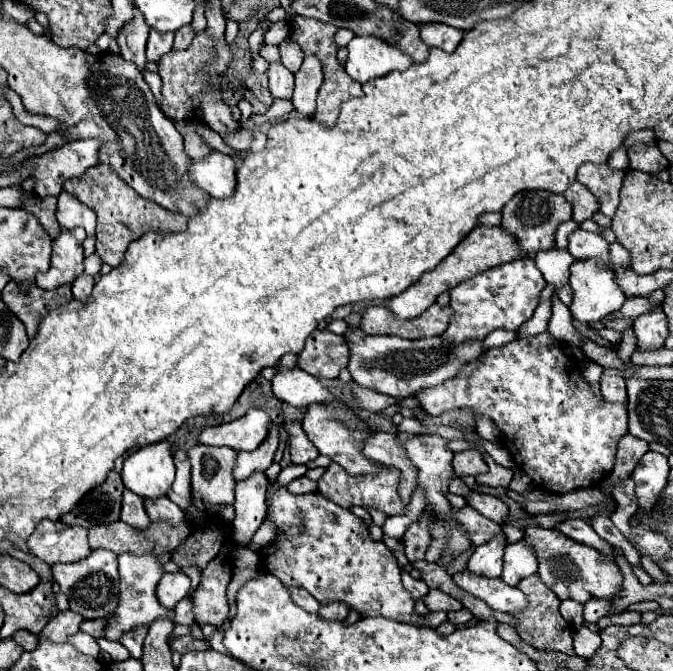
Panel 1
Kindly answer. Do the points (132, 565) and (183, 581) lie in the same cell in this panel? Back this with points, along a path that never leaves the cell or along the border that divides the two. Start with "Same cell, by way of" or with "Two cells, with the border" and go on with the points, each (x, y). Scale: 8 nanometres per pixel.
Two cells, with the border (165, 573), (156, 586), (156, 598), (164, 608), (173, 610)

